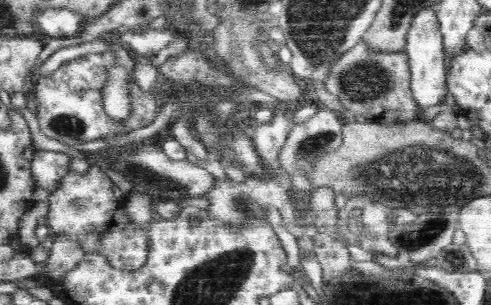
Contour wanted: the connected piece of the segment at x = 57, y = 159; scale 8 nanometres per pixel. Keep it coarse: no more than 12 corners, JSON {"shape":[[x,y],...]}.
{"shape":[[37,150],[32,161],[36,186],[51,193],[69,173],[69,157]]}

